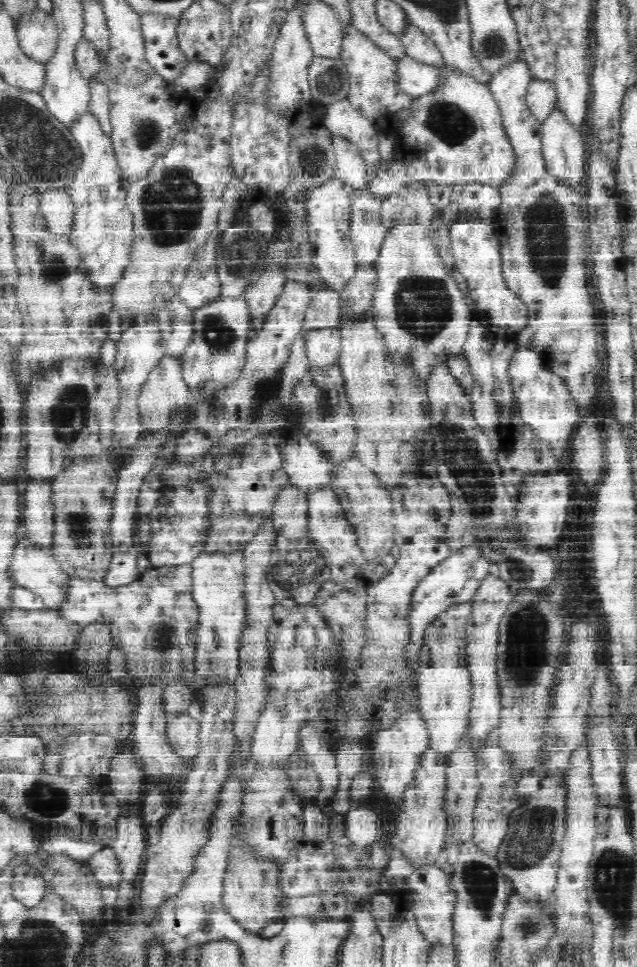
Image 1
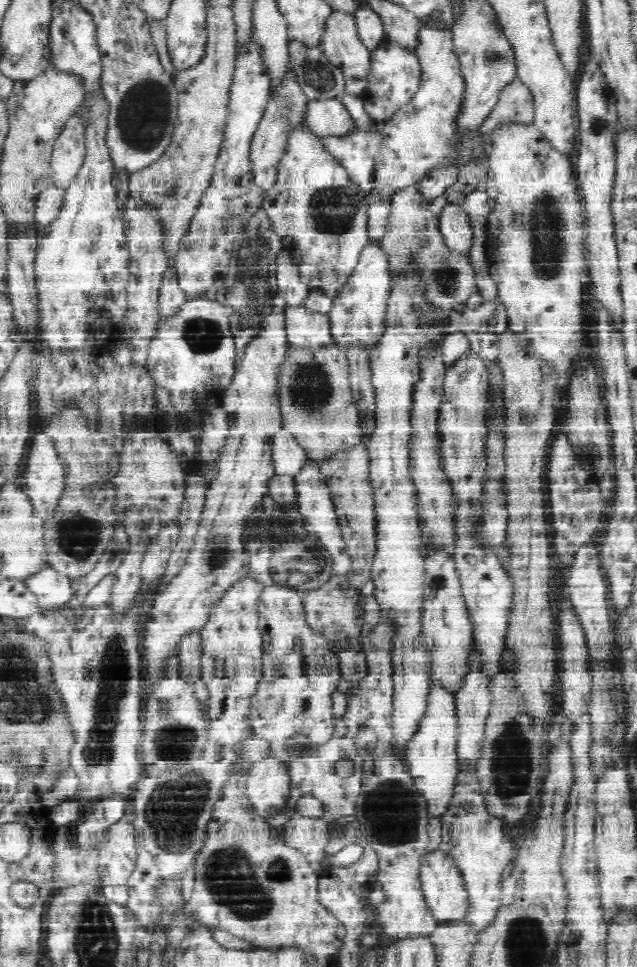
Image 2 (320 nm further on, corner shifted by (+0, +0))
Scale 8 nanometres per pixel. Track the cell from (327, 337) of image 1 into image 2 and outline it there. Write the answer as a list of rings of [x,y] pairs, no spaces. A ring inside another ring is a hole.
[[[304,306],[288,307],[285,308],[285,325],[288,340],[295,349],[315,353],[336,344],[327,314],[310,311]]]

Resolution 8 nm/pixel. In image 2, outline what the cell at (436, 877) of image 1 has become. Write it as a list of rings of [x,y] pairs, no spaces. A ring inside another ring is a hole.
[[[439,850],[423,855],[419,866],[419,879],[424,902],[428,905],[428,910],[437,924],[463,921],[469,900],[464,890],[460,869],[454,865],[452,859]]]

